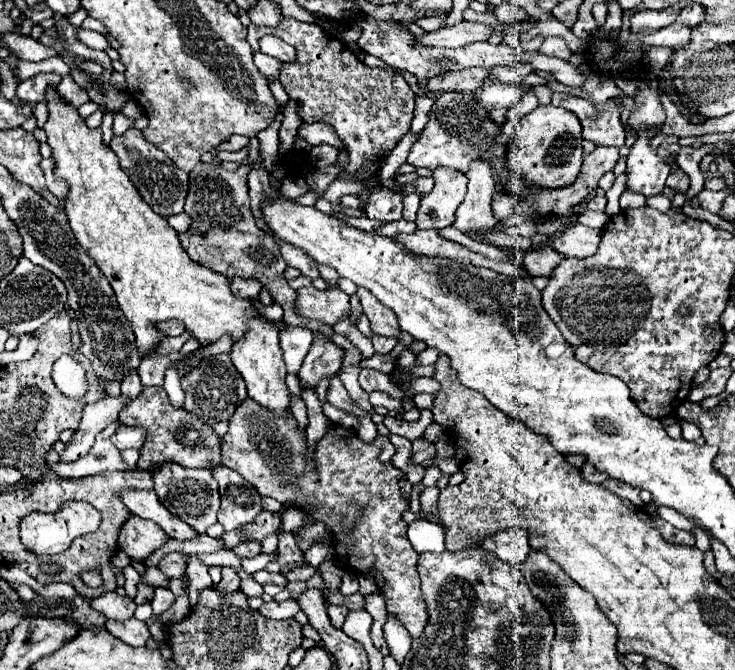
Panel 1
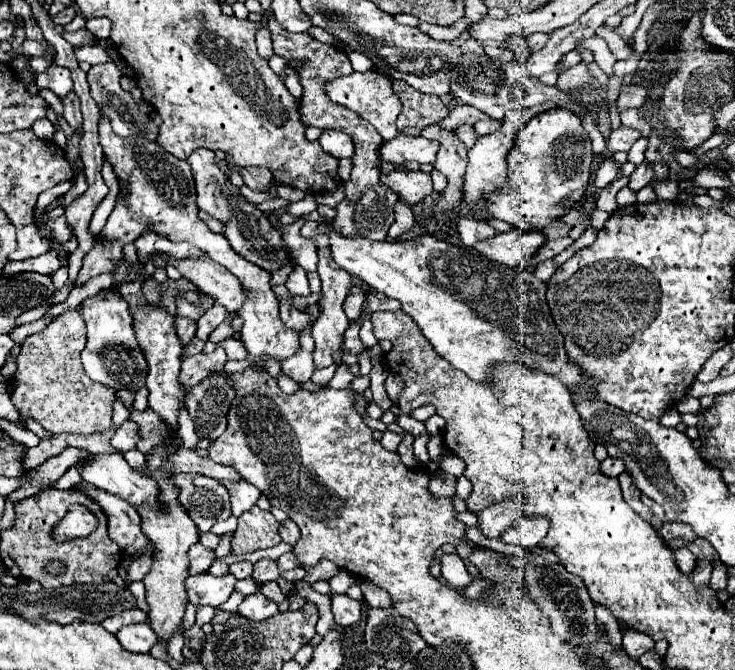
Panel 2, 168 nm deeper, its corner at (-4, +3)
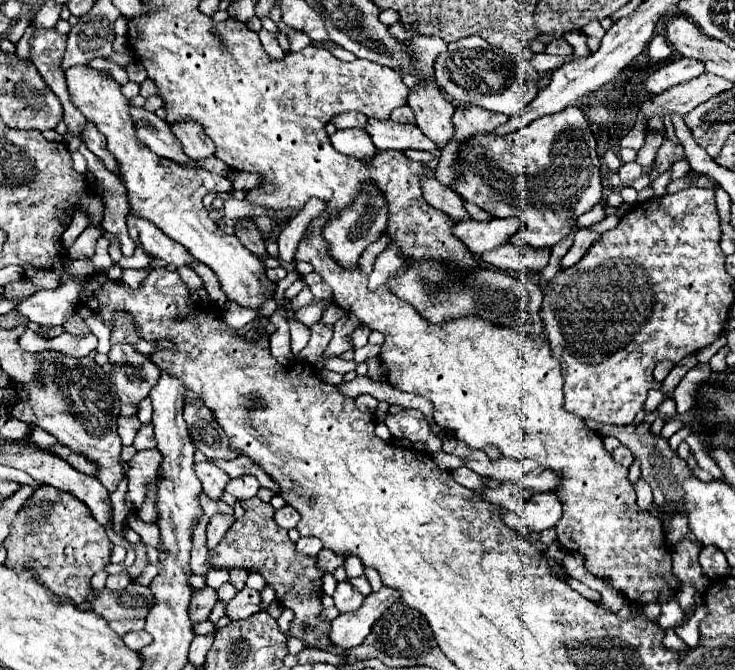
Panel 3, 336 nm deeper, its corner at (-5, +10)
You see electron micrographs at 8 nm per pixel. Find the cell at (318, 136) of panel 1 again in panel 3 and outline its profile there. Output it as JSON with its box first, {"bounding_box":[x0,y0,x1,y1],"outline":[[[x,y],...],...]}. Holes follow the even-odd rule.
{"bounding_box":[331,128,377,158],"outline":[[[361,128],[337,130],[331,136],[331,144],[341,154],[347,154],[347,156],[353,156],[353,158],[365,158],[365,156],[373,156],[377,152],[369,134]]]}

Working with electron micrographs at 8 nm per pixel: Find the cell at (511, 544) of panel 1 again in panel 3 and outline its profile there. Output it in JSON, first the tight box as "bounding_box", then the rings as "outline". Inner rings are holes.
{"bounding_box":[523,492,561,532],"outline":[[[553,492],[535,494],[527,502],[523,502],[523,526],[531,532],[541,532],[553,528],[561,518],[561,502]]]}

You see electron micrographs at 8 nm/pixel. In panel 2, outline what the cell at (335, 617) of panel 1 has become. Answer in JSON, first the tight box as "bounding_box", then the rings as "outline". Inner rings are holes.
{"bounding_box":[332,595,362,627],"outline":[[[334,595],[332,613],[338,625],[350,627],[362,619],[362,601],[354,601],[348,595]]]}

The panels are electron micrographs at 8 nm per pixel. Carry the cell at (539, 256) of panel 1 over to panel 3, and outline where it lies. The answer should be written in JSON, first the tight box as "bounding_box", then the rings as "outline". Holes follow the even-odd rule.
{"bounding_box":[453,218,521,254],"outline":[[[493,218],[491,222],[457,222],[453,228],[453,234],[465,242],[465,246],[473,254],[485,254],[489,250],[495,250],[497,246],[503,246],[509,242],[509,238],[521,228],[517,218]]]}

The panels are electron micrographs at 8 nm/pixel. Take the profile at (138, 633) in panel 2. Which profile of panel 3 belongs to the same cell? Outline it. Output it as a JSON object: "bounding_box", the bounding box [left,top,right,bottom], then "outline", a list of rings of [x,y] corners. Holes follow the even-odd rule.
{"bounding_box":[123,630,151,652],"outline":[[[141,630],[141,632],[129,632],[129,634],[125,634],[123,642],[125,642],[127,648],[139,652],[141,648],[145,648],[151,642],[151,638],[149,638],[149,634],[145,630]]]}

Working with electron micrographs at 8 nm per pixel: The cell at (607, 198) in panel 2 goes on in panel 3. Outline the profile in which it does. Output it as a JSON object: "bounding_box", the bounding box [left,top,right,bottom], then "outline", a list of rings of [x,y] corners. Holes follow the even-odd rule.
{"bounding_box":[619,162,641,184],"outline":[[[631,162],[631,164],[623,164],[621,170],[619,170],[619,178],[621,178],[621,184],[631,184],[635,178],[641,176],[641,166]]]}

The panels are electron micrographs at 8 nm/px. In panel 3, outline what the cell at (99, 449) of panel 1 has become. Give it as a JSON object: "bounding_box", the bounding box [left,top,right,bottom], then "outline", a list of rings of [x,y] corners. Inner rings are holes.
{"bounding_box":[213,456,279,494],"outline":[[[239,456],[239,458],[233,458],[233,460],[217,460],[213,464],[219,466],[221,470],[225,470],[229,474],[229,478],[241,478],[245,474],[253,474],[263,488],[269,488],[275,494],[279,492],[279,486],[257,464],[253,464],[247,456]]]}

